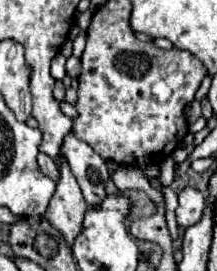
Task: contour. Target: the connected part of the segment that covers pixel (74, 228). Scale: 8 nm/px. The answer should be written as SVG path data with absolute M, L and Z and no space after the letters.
M61 158L57 190L45 212L45 218L53 224L53 228L65 234L65 240L69 240L69 244L73 244L77 232L81 232L85 212L87 212L87 204L81 196L81 188L75 176L71 174L66 160Z

